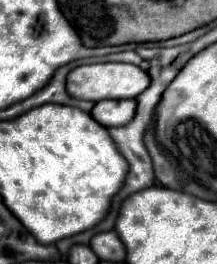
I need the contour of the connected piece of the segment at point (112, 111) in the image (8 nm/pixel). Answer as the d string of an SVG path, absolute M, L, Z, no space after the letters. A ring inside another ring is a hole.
M104 100L92 108L92 118L106 126L124 126L136 114L136 100Z

